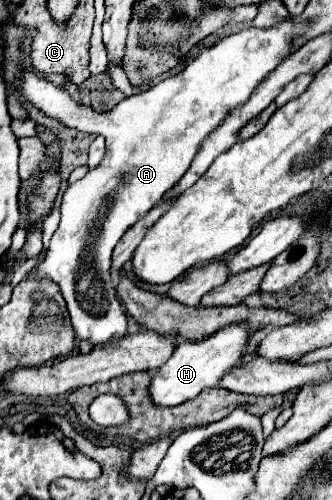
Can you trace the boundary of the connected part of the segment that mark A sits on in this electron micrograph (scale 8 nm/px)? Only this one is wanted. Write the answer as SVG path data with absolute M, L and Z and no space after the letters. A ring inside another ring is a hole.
M290 16L268 30L248 28L230 34L204 50L176 76L158 82L148 92L124 98L108 112L96 112L90 106L74 102L64 86L56 86L30 68L24 72L18 92L26 102L68 128L98 132L106 138L102 162L88 170L82 180L66 188L60 204L60 226L52 236L46 260L38 266L38 276L52 278L60 286L78 340L88 340L92 346L106 346L112 338L126 336L126 312L116 300L110 278L110 256L114 246L124 232L154 208L184 176L202 140L232 108L248 100L268 72L292 54L292 38L302 34L306 26L306 22L296 24ZM82 268L94 270L94 280L100 282L100 288L86 300L80 298L76 290Z

